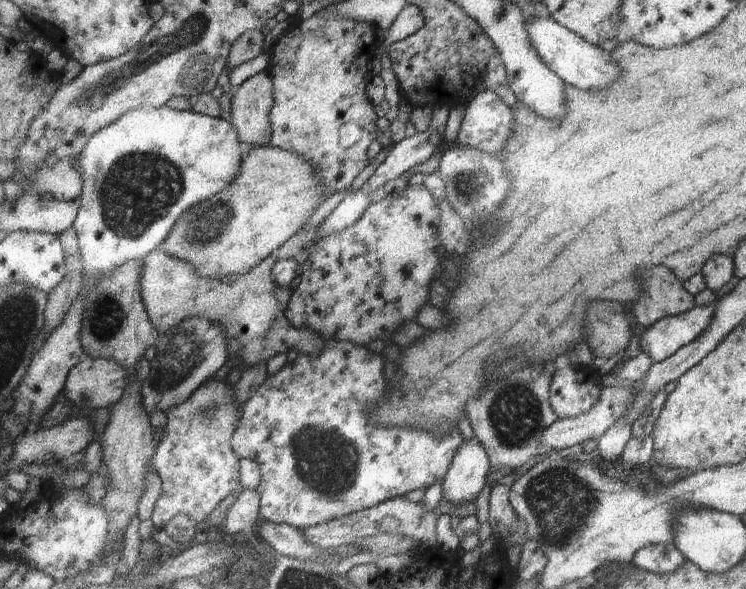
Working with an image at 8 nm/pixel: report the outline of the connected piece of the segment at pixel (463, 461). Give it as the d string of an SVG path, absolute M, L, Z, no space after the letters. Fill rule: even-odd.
M473 436L462 447L443 481L444 498L451 505L473 501L487 484L491 460L485 447Z

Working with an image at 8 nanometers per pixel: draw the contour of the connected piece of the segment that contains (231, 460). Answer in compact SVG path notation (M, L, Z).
M226 380L203 384L193 396L167 412L168 422L160 446L155 456L155 468L163 480L164 493L157 501L152 519L157 527L165 528L178 514L187 514L200 525L211 516L219 504L231 496L231 492L243 490L240 471L240 457L232 447L232 440L240 425L241 410L236 405L235 386L229 387Z

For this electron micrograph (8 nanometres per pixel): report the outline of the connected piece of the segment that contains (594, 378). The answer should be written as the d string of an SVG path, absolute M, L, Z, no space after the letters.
M571 365L557 370L550 403L560 419L588 413L601 398L602 378L594 366Z

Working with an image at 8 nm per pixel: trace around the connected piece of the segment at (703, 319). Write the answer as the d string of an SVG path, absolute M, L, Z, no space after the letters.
M714 300L705 307L693 307L691 310L681 313L676 317L665 317L656 322L652 327L647 327L640 336L641 350L645 351L654 363L660 363L673 356L685 344L691 343L701 331L707 328L712 318Z

